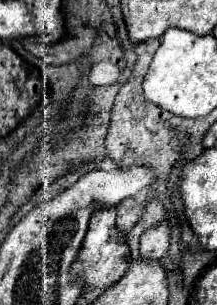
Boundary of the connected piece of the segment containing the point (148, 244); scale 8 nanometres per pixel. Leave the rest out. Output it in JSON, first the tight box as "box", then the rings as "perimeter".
{"box":[141,220,171,260],"perimeter":[[[163,220],[157,226],[149,228],[141,236],[143,258],[161,260],[167,254],[167,250],[169,250],[169,240],[171,240],[171,224],[169,224],[169,220]]]}

